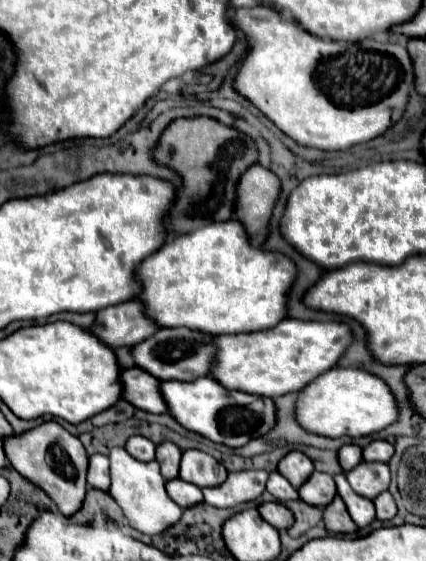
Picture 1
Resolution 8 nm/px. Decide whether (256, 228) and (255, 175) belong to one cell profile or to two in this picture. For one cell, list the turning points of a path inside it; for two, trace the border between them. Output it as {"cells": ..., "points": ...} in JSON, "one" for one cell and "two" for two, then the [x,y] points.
{"cells":"one","points":[[245,201]]}

